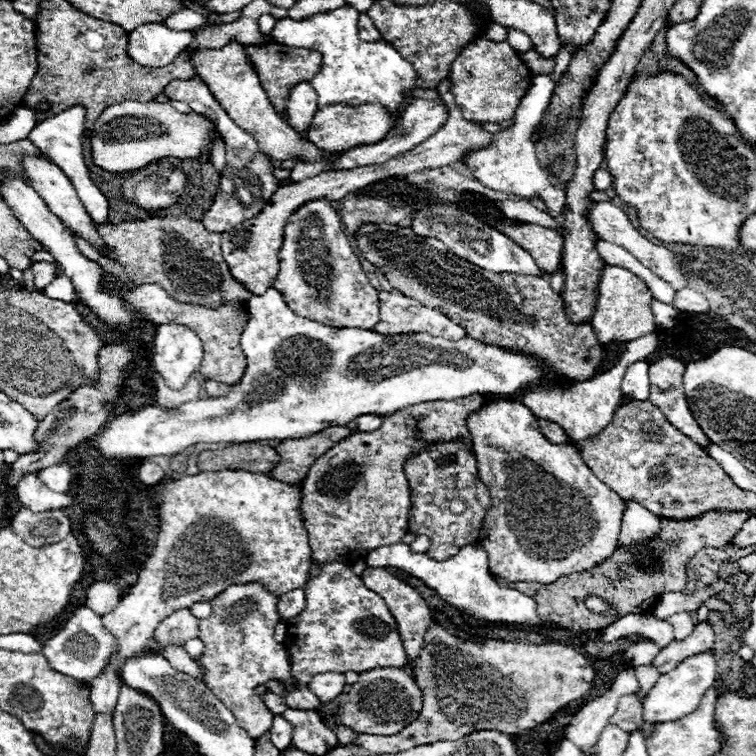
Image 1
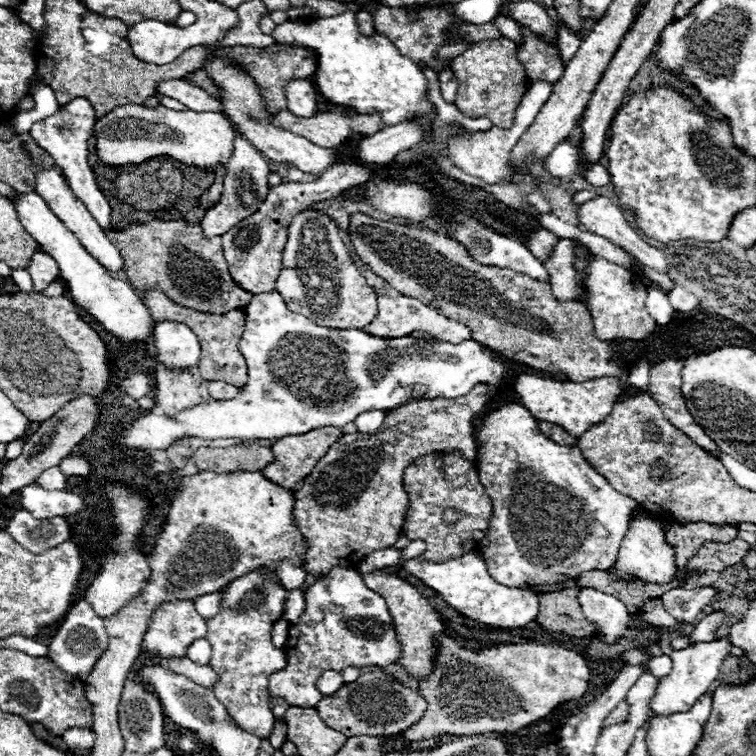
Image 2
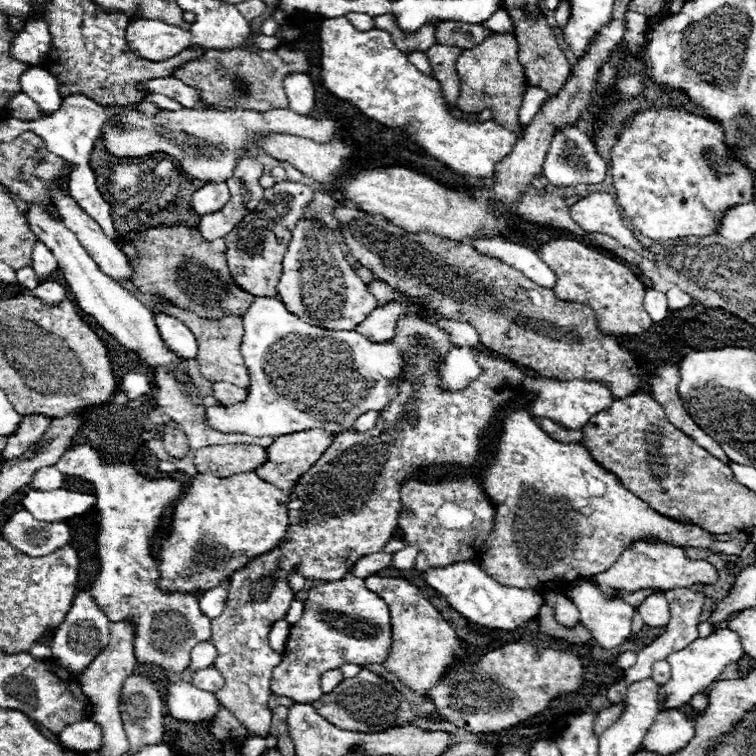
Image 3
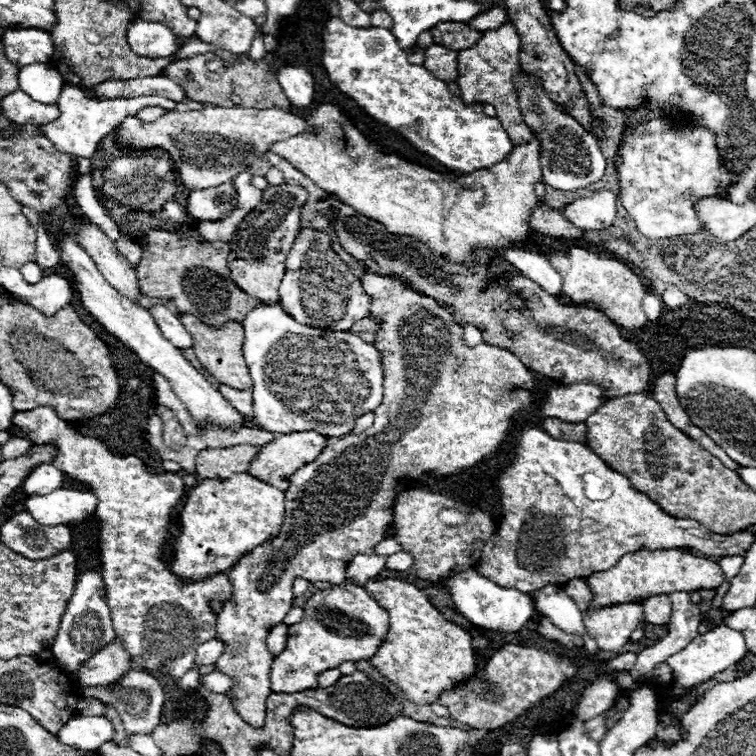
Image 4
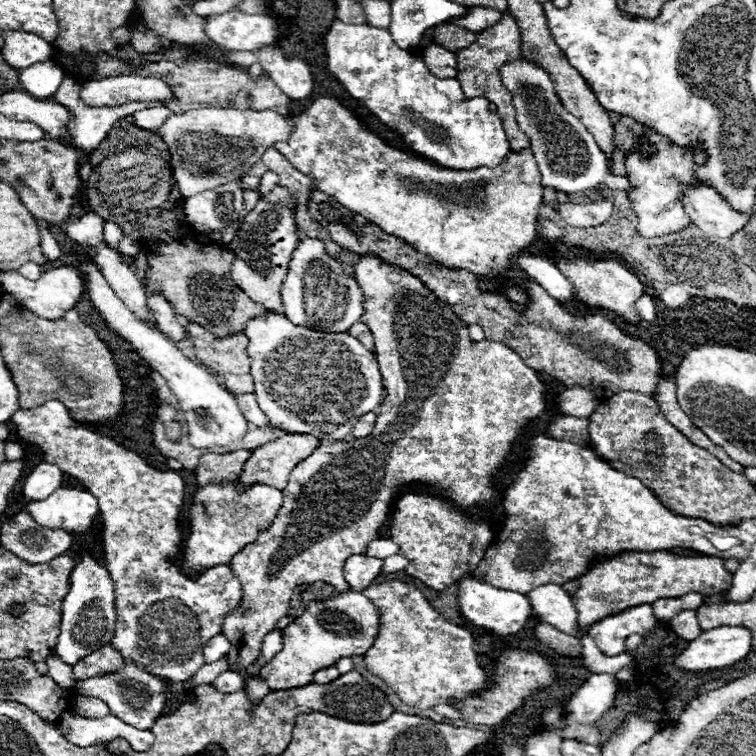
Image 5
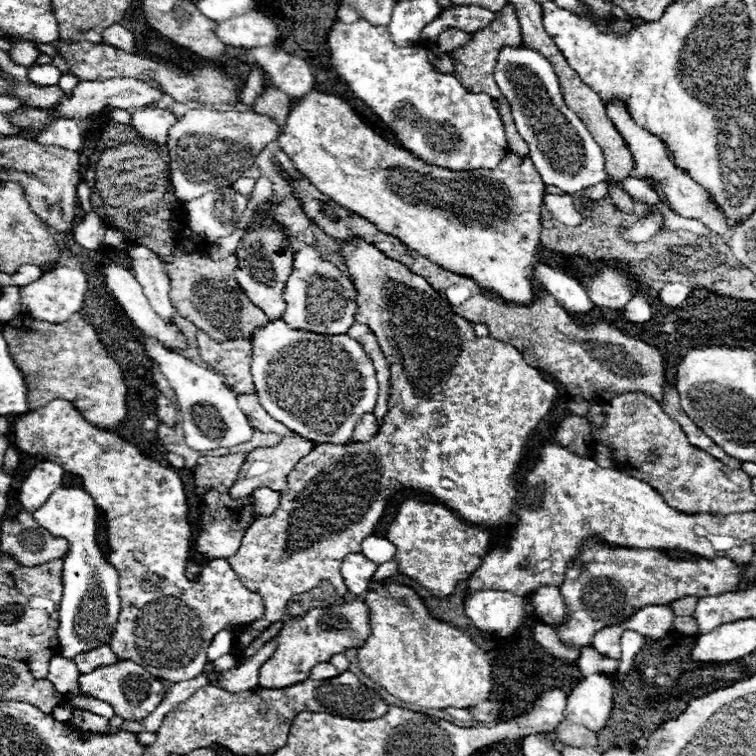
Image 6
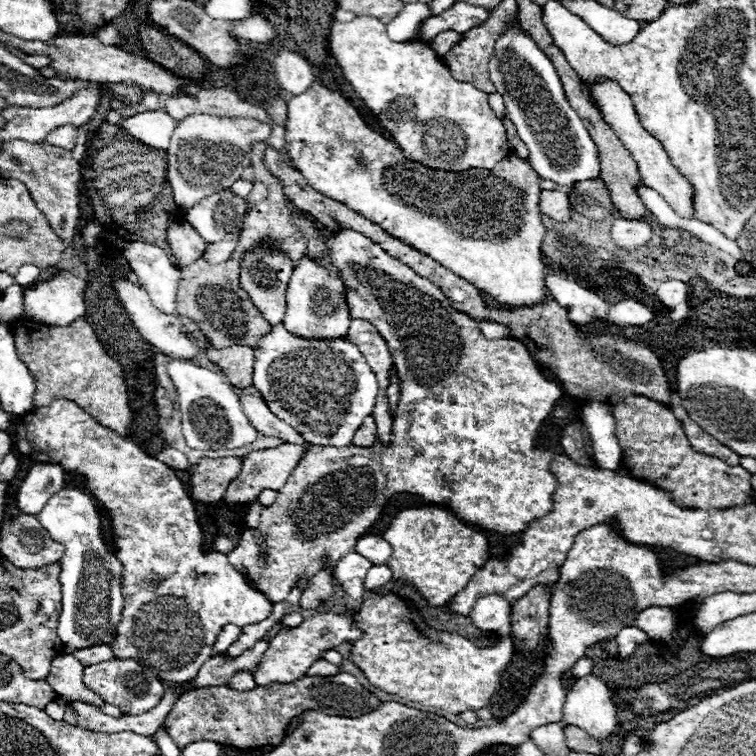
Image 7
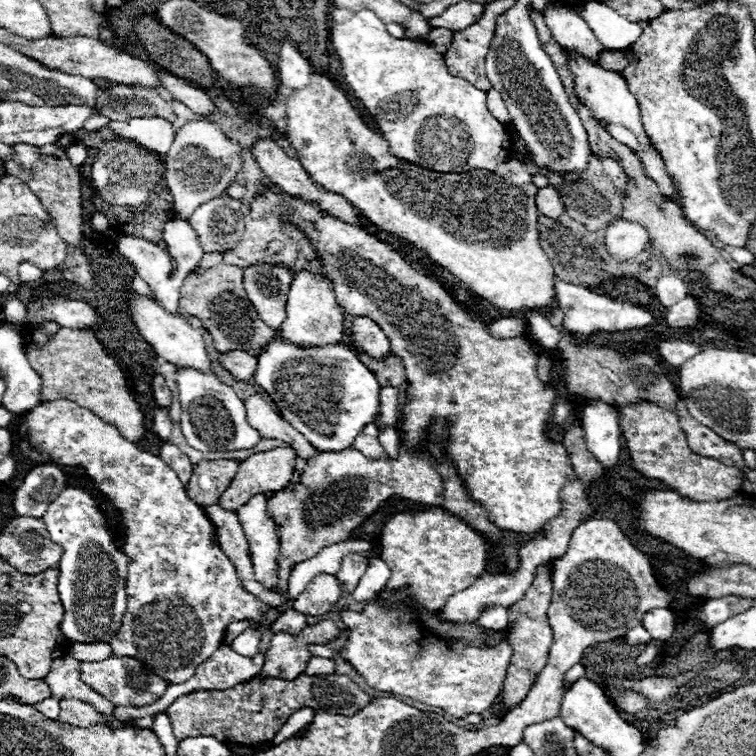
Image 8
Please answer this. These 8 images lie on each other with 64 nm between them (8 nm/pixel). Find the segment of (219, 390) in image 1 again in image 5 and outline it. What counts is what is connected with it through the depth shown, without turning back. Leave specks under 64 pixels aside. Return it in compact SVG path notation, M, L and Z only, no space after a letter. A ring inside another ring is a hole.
M238 394L236 396L236 402L242 410L242 414L246 416L246 420L258 428L270 428L270 430L276 430L270 420L266 418L266 414L260 410L258 402L256 402L256 396L254 394Z

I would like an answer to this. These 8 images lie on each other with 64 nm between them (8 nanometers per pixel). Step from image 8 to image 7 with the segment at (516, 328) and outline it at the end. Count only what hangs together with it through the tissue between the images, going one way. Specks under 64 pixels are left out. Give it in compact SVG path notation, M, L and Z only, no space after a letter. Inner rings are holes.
M480 322L482 334L490 338L506 338L510 336L510 328L504 324L494 324L494 322Z

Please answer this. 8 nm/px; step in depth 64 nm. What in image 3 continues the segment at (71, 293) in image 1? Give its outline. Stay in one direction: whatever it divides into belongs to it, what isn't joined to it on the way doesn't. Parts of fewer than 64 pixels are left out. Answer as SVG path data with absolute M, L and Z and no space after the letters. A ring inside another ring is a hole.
M46 280L46 282L38 284L34 290L28 290L28 294L34 296L34 298L38 298L38 300L42 300L44 304L54 306L54 304L60 304L62 300L66 300L68 290L58 280Z

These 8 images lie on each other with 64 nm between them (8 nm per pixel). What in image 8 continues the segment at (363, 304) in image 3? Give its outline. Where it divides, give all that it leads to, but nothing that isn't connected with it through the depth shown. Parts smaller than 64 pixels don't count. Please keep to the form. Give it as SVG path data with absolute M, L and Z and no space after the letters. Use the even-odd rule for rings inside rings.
M300 272L290 284L286 320L280 328L282 340L304 348L304 346L338 344L342 340L342 334L344 334L344 310L336 302L332 284L328 284L322 278L314 278L308 272Z

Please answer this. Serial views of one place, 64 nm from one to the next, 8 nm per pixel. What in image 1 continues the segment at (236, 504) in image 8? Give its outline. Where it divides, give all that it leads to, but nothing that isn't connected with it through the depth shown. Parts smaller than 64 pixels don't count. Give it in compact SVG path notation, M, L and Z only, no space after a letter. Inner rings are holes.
M330 426L324 428L322 432L316 432L314 436L290 438L280 442L276 446L280 462L268 476L284 484L302 482L310 464L314 464L318 456L322 456L326 450L330 450L334 444L338 444L342 438L350 434L352 432L346 426Z

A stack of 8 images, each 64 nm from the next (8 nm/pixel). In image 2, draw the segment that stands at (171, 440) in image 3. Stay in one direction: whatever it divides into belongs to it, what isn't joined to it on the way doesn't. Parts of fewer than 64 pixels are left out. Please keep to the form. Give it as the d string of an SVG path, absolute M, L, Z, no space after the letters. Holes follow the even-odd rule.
M176 440L166 452L168 452L168 458L174 468L182 468L186 464L186 460L192 456L188 440Z

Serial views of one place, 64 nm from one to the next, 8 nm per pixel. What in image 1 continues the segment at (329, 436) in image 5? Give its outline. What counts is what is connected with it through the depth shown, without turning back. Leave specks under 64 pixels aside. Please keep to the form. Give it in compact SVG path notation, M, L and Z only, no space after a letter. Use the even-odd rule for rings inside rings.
M268 288L264 294L260 296L252 296L246 304L248 308L248 322L246 322L246 328L244 328L244 334L242 334L242 348L244 348L244 356L246 356L246 362L248 362L248 368L244 372L244 378L232 386L232 392L228 396L222 396L222 398L206 398L206 400L196 400L196 402L186 402L174 410L162 410L158 406L146 406L142 408L140 412L134 412L134 414L122 414L114 420L108 422L108 426L96 434L92 440L94 440L94 446L102 452L102 456L106 458L148 458L148 456L156 456L156 454L164 454L164 456L170 456L170 454L176 454L196 442L258 442L258 440L286 440L286 438L304 438L304 436L310 436L314 432L320 432L328 426L346 426L348 422L356 420L356 416L360 414L380 414L380 416L390 416L392 412L396 410L402 410L402 408L408 408L408 406L414 406L414 404L420 404L420 402L432 402L432 400L458 400L458 398L464 398L464 396L470 396L474 392L482 392L482 394L514 394L518 396L520 394L520 386L526 386L526 384L532 384L532 382L556 382L556 384L568 384L570 380L560 376L558 372L554 372L552 368L542 368L536 358L532 356L524 356L524 354L518 354L518 352L506 352L498 346L490 346L490 344L484 344L480 340L474 340L474 338L462 338L458 342L452 342L452 340L446 340L446 338L438 338L438 336L430 336L430 334L424 334L424 332L418 332L418 334L402 334L402 336L384 336L384 334L376 334L376 332L370 332L370 330L364 330L364 328L334 328L334 326L324 326L324 324L318 324L318 322L312 322L312 320L306 320L298 314L294 314L286 302L282 300L282 294L274 288Z

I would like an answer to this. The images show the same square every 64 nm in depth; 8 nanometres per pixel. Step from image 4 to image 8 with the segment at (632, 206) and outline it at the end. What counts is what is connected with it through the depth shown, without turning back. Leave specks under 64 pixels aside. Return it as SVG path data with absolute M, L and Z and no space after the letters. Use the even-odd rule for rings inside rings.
M624 219L616 220L608 228L610 240L606 240L606 250L616 262L626 262L638 256L648 242L648 232L640 224Z

